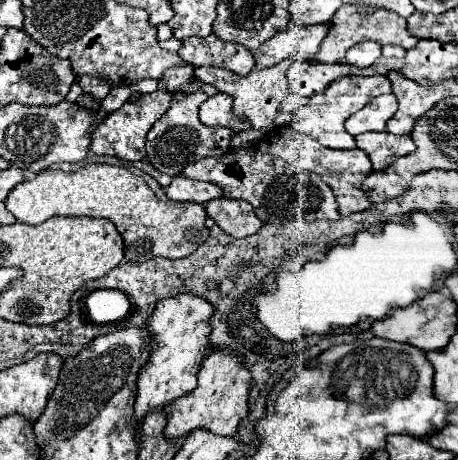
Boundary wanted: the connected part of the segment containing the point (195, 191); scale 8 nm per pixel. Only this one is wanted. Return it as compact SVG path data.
M174 177L170 187L166 189L166 195L172 201L192 201L192 203L208 203L210 199L218 199L222 197L222 189L218 189L214 183L204 183L204 181L192 181L188 177Z

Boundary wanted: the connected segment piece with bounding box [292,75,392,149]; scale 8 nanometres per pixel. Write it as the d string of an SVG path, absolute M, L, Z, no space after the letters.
M372 75L372 77L342 77L342 79L336 79L322 93L312 95L310 101L294 113L292 129L310 135L320 145L330 147L330 149L354 149L356 147L356 141L354 141L354 137L350 133L346 133L344 121L352 113L360 111L370 101L370 97L376 91L378 91L378 95L392 91L390 89L390 81L384 75Z

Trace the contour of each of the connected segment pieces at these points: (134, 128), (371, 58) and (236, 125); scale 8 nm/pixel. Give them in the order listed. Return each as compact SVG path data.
M158 89L154 93L142 95L136 101L126 101L120 109L106 115L106 119L92 133L90 151L94 151L96 155L116 155L118 159L124 159L124 161L146 159L146 151L144 151L146 135L148 135L150 127L168 111L170 99L172 99L172 93L166 93L166 91Z
M364 41L346 51L344 63L356 67L370 67L380 57L380 45L374 41Z
M216 93L200 105L200 121L206 127L228 127L234 133L248 129L246 119L232 113L232 97L226 93Z

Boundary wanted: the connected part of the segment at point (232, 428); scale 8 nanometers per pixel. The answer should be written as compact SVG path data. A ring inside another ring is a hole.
M224 349L212 351L204 359L202 369L198 373L198 387L192 393L188 393L188 397L182 397L180 401L174 401L168 407L168 411L166 411L168 413L168 423L166 423L166 429L164 429L164 437L166 439L182 439L182 437L188 437L196 429L208 429L216 435L234 437L238 423L248 415L248 393L250 393L250 371L244 367L242 359L234 353L224 351Z

